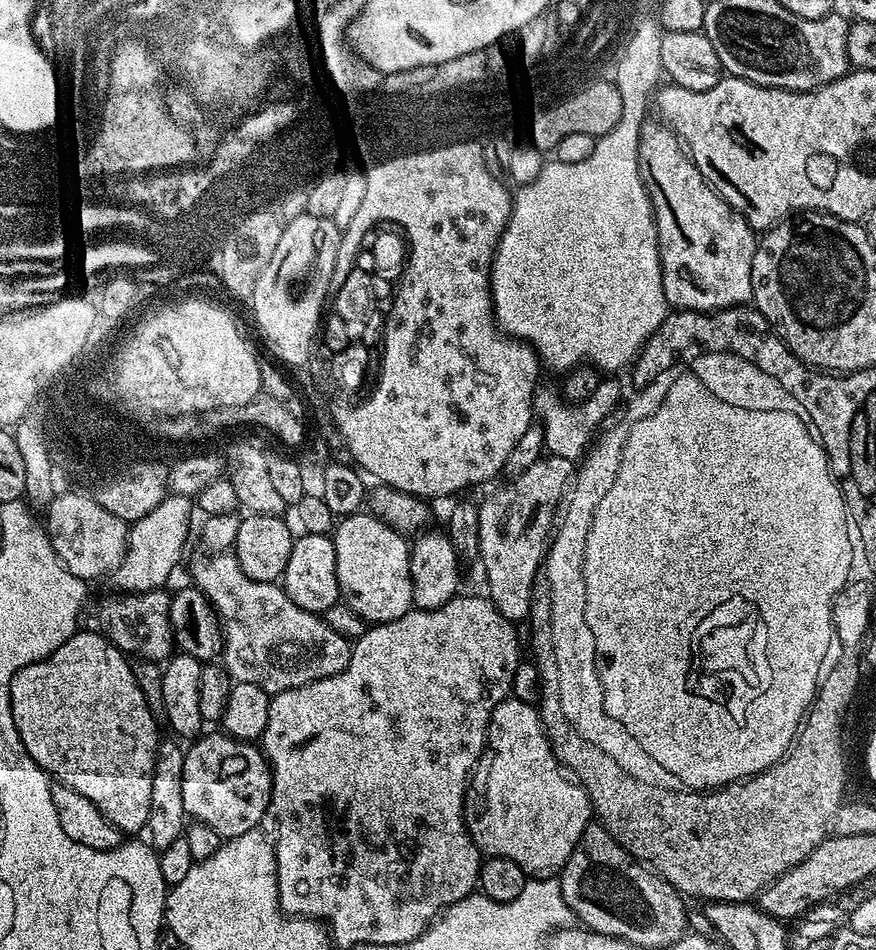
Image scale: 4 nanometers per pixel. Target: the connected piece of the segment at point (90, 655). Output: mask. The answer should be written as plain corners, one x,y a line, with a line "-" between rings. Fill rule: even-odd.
78,630
46,659
17,672
10,686
10,702
14,726
30,758
34,758
40,769
49,777
62,778
65,788
73,788
90,798
113,828
119,828
124,834
136,834
148,823
158,735
152,708
128,663
129,657
115,648
107,636
96,630

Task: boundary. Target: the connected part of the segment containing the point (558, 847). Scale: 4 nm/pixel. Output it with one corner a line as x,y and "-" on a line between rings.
509,698
496,707
488,723
486,748
482,757
483,767
488,767
488,777
484,780
484,804
492,820
484,816
481,820
467,821
473,842
485,857
501,856
510,858
510,862
518,862
529,877
555,877
566,866
578,838
582,838
594,816
584,787
566,774
564,765
555,756
548,740
539,711
526,701

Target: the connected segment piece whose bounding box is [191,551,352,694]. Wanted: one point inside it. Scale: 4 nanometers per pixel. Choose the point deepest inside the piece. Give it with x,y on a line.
266,640

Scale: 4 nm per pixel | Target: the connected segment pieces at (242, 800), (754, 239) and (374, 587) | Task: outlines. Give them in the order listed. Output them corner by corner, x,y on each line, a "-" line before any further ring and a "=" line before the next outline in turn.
216,731
213,736
207,736
207,734
201,735
193,743
197,744
192,749
189,747
184,753
184,765
182,766
182,802
184,803
184,811
192,820
200,820
206,826
210,826
210,830
218,830
221,838
231,838
238,834
257,831
264,823
266,806
270,802
270,794
272,793
272,769
268,766
268,758
255,743
247,740
235,740
235,738
225,734
223,731
=
645,122
642,130
638,134
638,145
636,153
640,159
640,173
644,179
644,184
648,188
648,197
652,203
652,213
656,219
656,229
658,230
658,242
660,243
660,265
662,266
662,290
666,294
666,302
669,309
682,312
720,312
723,308
738,308
747,305
752,299
752,263
754,254
758,247
758,236
748,221
739,212
729,206
724,199
708,185
706,178
696,169
696,164
692,157
688,155
681,139
663,122
=
361,510
352,516
345,516
335,525
331,533
334,542
334,562
338,562
338,586
343,603
350,606
356,614
367,620
369,625
385,624
402,614
413,611
412,583
410,582
409,541
395,532
380,517

